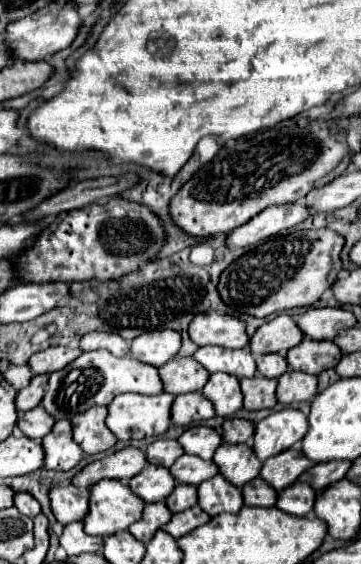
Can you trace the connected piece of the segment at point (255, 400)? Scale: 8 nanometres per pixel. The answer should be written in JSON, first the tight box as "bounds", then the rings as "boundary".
{"bounds":[242,374,278,410],"boundary":[[[260,374],[254,378],[242,378],[242,394],[246,410],[262,410],[276,406],[276,384],[278,380],[262,378]]]}

